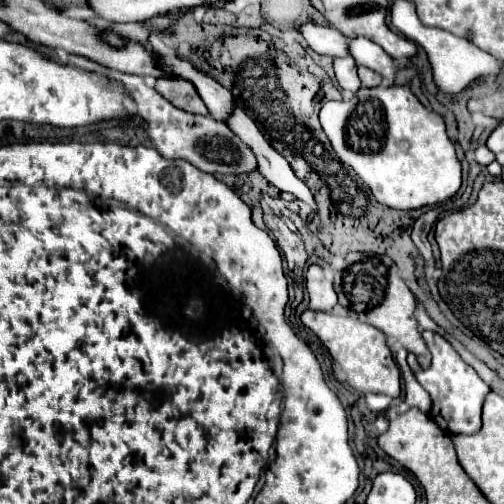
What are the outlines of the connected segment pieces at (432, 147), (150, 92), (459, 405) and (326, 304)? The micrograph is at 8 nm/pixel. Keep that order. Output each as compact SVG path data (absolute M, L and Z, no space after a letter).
M410 86L360 88L348 102L326 102L320 124L342 164L350 166L384 206L398 210L434 206L460 190L460 160L446 136L444 120L424 108Z
M76 54L68 56L68 64L74 64L80 68L86 68L86 70L94 70L98 74L104 74L104 76L124 82L132 90L132 98L136 98L134 102L138 106L138 114L148 124L148 134L152 138L154 148L164 158L184 158L190 164L194 164L196 168L200 168L202 172L210 172L210 174L248 174L248 172L258 170L256 156L252 154L252 150L248 150L248 146L244 146L244 142L240 142L240 138L236 138L236 134L232 134L228 130L228 126L224 126L224 122L218 122L212 116L188 114L188 112L172 106L154 88L148 88L140 76L120 74L120 72L102 68L100 64L94 64L88 58L82 58Z
M424 330L422 336L424 336L424 342L430 348L430 352L438 352L438 354L436 356L432 354L432 366L428 370L420 368L414 354L408 354L408 364L410 364L416 380L424 386L424 390L432 398L432 410L430 410L432 420L448 434L476 434L482 426L482 422L480 422L482 402L484 402L486 394L490 392L490 388L480 380L476 370L472 366L468 366L440 334Z
M310 266L306 272L306 290L310 296L310 308L330 312L332 306L338 302L336 292L332 288L332 282L324 278L324 272L320 266Z

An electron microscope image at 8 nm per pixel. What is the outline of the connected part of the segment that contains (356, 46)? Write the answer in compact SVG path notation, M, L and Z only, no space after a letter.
M360 36L360 38L354 38L348 42L348 52L356 60L358 66L366 66L366 68L378 72L390 84L394 84L396 66L392 66L392 58L378 44Z

